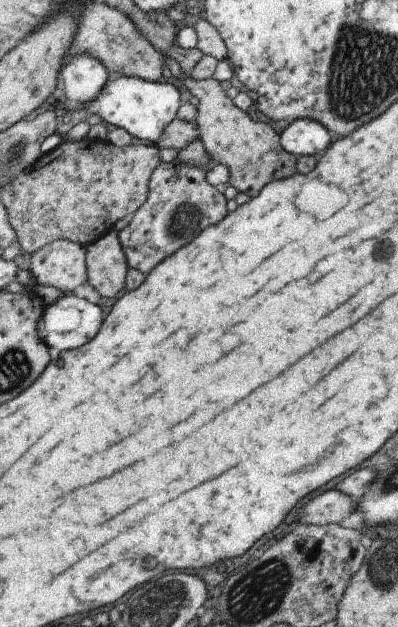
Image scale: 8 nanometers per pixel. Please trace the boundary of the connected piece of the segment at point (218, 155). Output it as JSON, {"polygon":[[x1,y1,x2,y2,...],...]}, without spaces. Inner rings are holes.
{"polygon":[[169,58,169,65,170,73,183,81,191,95,197,99,194,121,198,138,204,145,211,164,222,163,227,167,227,185,252,198,269,180,289,177,296,173,297,156,287,153,281,147,279,136,269,123,253,121,247,113,234,106,231,99,225,95,226,85,213,78,190,78,188,73,183,73,179,60,175,58]]}

